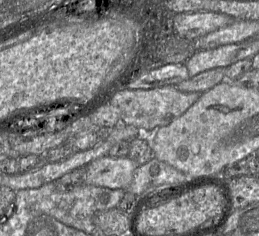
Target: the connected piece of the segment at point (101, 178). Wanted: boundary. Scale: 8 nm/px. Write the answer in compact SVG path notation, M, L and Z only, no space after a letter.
M106 155L85 166L85 183L110 189L127 190L138 166L128 156L114 158Z

